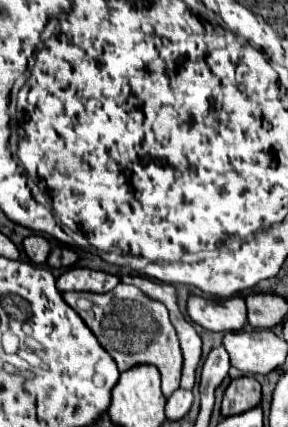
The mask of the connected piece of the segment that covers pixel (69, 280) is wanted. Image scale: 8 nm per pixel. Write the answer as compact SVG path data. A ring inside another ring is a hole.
M75 267L65 271L57 279L59 291L89 291L89 293L109 293L119 283L117 275L105 271L93 271L85 267Z

